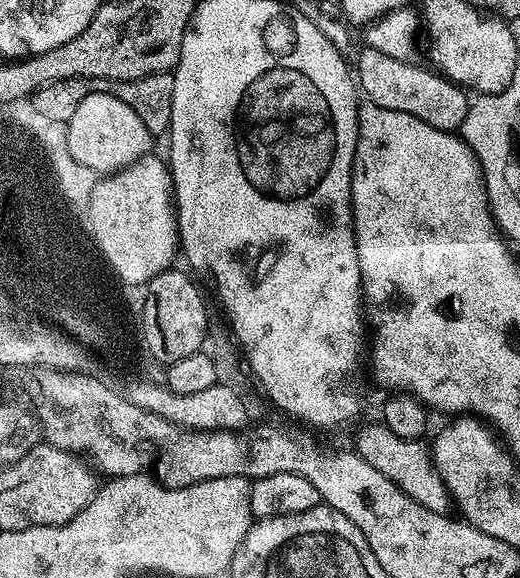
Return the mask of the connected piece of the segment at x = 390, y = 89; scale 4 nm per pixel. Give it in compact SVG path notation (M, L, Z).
M363 47L353 69L357 74L358 88L370 104L389 111L405 111L405 115L413 115L429 123L429 127L437 127L446 133L462 130L469 104L468 94L455 82L448 81L442 72L434 68L422 69L415 61L393 59L393 55L384 55L370 47Z

